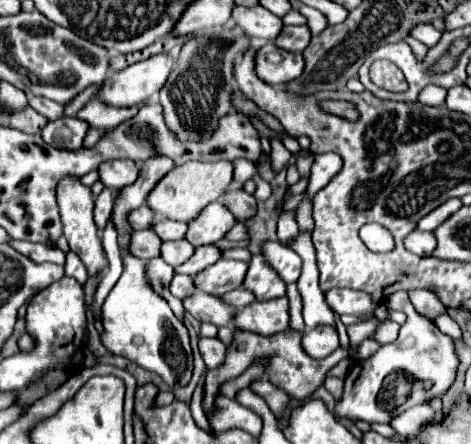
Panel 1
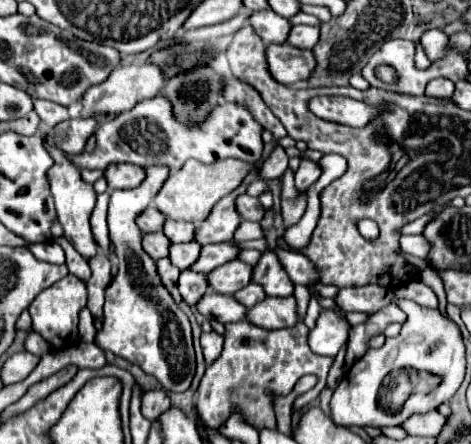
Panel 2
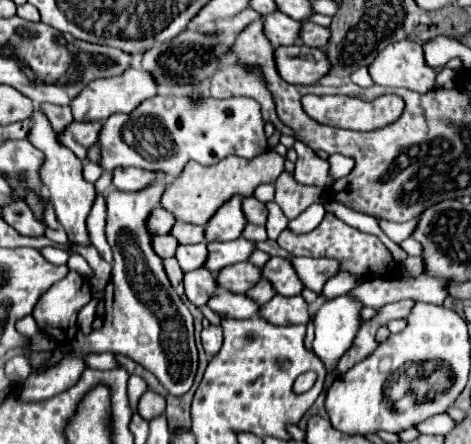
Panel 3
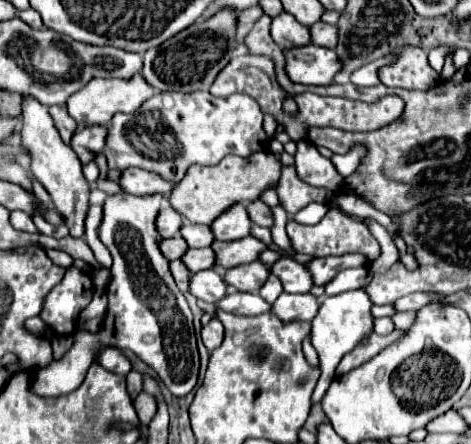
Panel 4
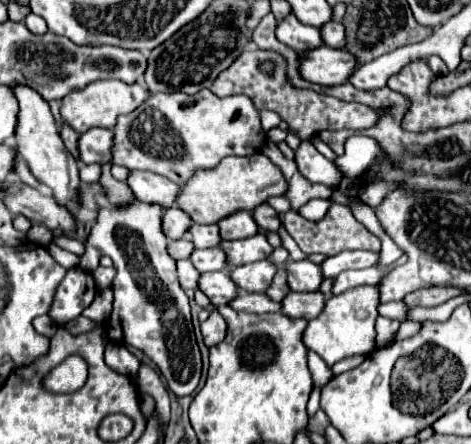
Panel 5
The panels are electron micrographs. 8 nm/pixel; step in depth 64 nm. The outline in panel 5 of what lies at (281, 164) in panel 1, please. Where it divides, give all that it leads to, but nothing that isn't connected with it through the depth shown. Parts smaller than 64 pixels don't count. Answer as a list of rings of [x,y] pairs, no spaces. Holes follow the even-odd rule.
[[[252,154],[248,158],[228,156],[222,160],[218,168],[208,172],[196,172],[192,180],[180,192],[180,208],[188,212],[188,216],[198,224],[216,224],[222,218],[238,212],[248,210],[252,212],[256,206],[264,204],[272,196],[284,196],[288,190],[288,182],[280,168],[272,164],[264,154]]]

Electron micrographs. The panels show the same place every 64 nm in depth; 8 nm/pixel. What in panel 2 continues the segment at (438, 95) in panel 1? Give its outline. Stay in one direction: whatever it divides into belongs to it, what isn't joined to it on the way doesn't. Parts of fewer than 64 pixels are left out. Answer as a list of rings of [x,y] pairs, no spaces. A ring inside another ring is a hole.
[[[436,78],[434,82],[430,82],[426,94],[428,94],[428,96],[436,96],[436,92],[448,92],[448,94],[452,96],[452,92],[454,92],[454,82],[448,80],[448,78]]]

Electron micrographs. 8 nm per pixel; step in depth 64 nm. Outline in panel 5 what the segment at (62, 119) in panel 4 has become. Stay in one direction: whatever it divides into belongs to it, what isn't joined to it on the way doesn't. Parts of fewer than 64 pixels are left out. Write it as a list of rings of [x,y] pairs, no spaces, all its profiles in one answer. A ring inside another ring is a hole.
[[[64,124],[60,126],[60,136],[62,136],[62,140],[64,140],[66,150],[78,160],[78,138],[80,138],[80,136],[76,136],[76,134],[72,132],[72,128],[64,128]]]

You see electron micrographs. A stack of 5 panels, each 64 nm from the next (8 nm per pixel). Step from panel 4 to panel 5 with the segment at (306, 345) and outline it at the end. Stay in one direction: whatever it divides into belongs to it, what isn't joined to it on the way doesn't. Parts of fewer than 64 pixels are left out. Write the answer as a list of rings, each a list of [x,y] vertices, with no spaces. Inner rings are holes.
[[[308,350],[307,358],[314,386],[324,387],[333,377],[331,369],[327,367],[318,354],[311,350]]]

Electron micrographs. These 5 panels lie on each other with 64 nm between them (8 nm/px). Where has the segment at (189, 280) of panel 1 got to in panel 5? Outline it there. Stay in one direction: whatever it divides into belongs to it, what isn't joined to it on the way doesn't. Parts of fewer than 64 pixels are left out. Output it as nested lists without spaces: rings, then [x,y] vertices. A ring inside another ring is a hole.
[[[208,272],[200,276],[198,288],[210,298],[214,306],[230,304],[238,296],[238,286],[224,272]]]

